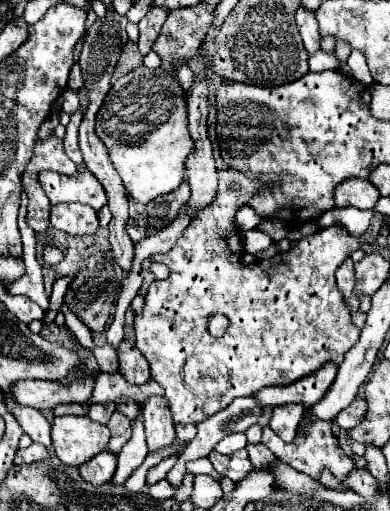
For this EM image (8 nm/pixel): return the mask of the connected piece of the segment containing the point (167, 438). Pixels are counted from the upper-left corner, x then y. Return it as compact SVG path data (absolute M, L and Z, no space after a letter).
M152 397L142 405L148 453L170 447L174 443L174 423L166 405L166 397Z

